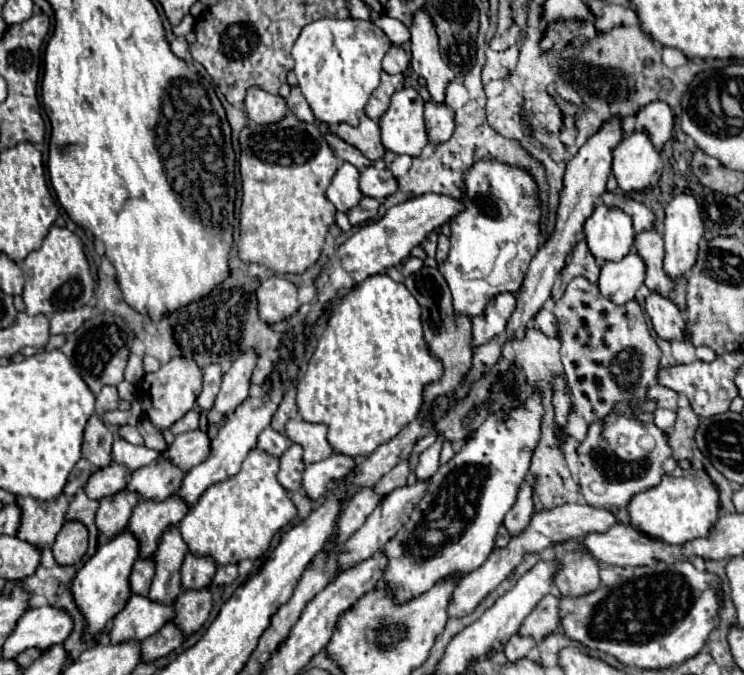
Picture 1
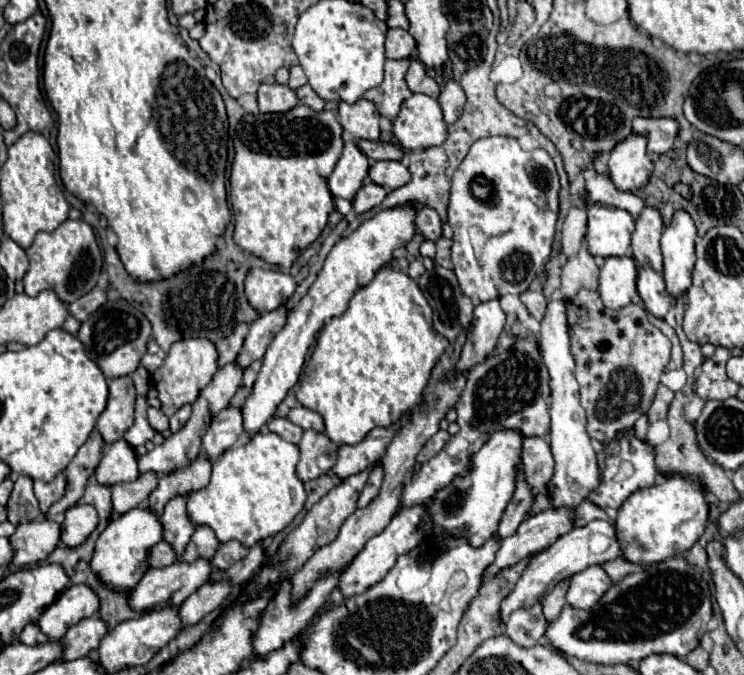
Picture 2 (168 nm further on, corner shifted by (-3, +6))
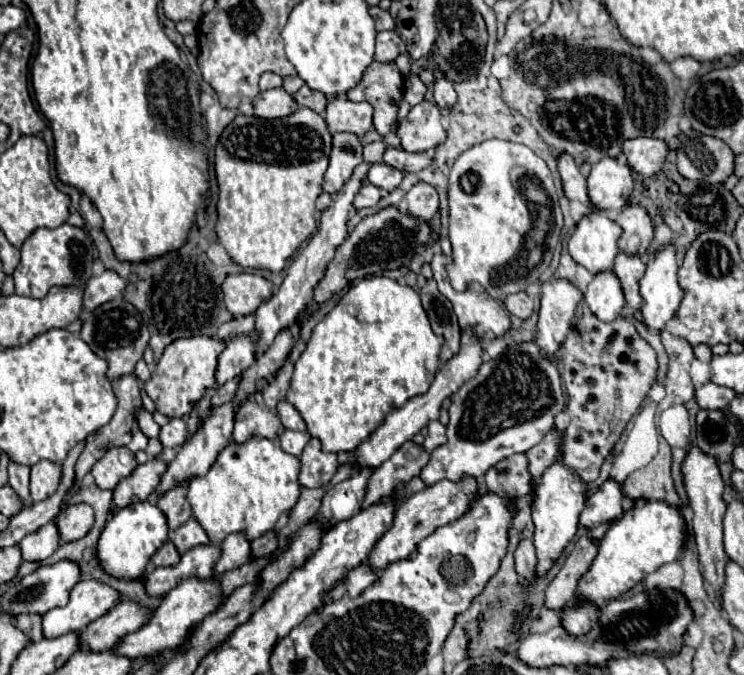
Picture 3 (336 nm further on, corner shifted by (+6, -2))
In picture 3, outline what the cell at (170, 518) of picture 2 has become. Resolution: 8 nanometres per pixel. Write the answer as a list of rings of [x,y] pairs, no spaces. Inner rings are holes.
[[[177,486],[177,488],[169,490],[169,492],[165,492],[165,494],[159,498],[159,502],[157,502],[159,510],[161,510],[161,512],[165,514],[165,518],[167,518],[167,524],[169,524],[169,530],[171,530],[171,532],[173,532],[175,528],[183,526],[183,524],[191,518],[191,506],[187,504],[185,494],[187,494],[187,488]]]

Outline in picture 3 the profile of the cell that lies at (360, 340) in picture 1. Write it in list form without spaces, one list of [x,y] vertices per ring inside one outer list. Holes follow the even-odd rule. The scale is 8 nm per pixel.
[[[385,276],[363,278],[353,284],[337,306],[313,328],[307,348],[295,362],[287,402],[303,416],[307,432],[321,440],[323,452],[355,450],[391,410],[401,408],[409,398],[429,390],[439,370],[441,346],[443,338],[433,334],[419,294],[413,288]]]

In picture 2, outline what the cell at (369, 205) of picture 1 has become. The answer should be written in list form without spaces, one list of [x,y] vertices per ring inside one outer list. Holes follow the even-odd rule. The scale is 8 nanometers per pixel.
[[[366,182],[360,190],[358,190],[358,194],[356,194],[356,198],[354,198],[354,212],[356,214],[362,214],[362,212],[366,212],[366,210],[372,210],[374,206],[378,206],[378,204],[382,204],[382,200],[384,200],[384,196],[386,196],[388,192],[382,188],[382,186],[378,186],[378,184],[374,184],[374,182]]]

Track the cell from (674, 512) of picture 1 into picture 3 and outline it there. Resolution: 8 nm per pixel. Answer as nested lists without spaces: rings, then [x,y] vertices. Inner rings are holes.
[[[645,500],[643,504],[633,506],[605,532],[597,558],[579,580],[577,598],[591,600],[593,604],[603,606],[605,600],[621,596],[637,582],[641,582],[647,574],[655,572],[663,564],[675,562],[683,550],[683,538],[685,518],[679,508],[663,500]]]

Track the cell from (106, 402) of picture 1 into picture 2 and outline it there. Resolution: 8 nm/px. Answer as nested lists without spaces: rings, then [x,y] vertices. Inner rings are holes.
[[[132,376],[114,378],[110,382],[108,406],[96,422],[96,428],[102,434],[104,444],[122,440],[126,430],[134,424],[134,402],[136,402],[136,390]]]

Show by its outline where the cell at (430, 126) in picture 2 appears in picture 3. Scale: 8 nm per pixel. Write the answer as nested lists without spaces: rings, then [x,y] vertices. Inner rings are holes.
[[[427,100],[413,106],[405,120],[401,120],[397,136],[407,152],[425,152],[445,140],[445,130],[439,122],[439,108]]]

